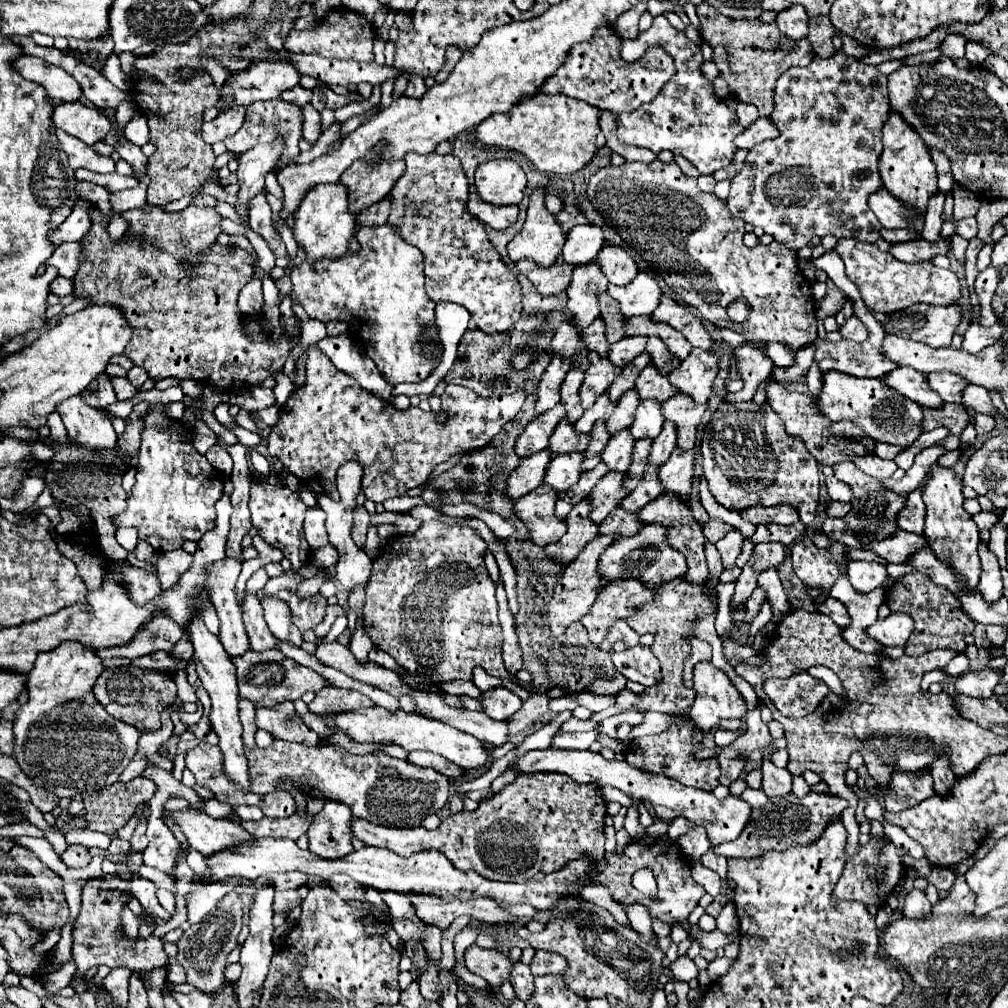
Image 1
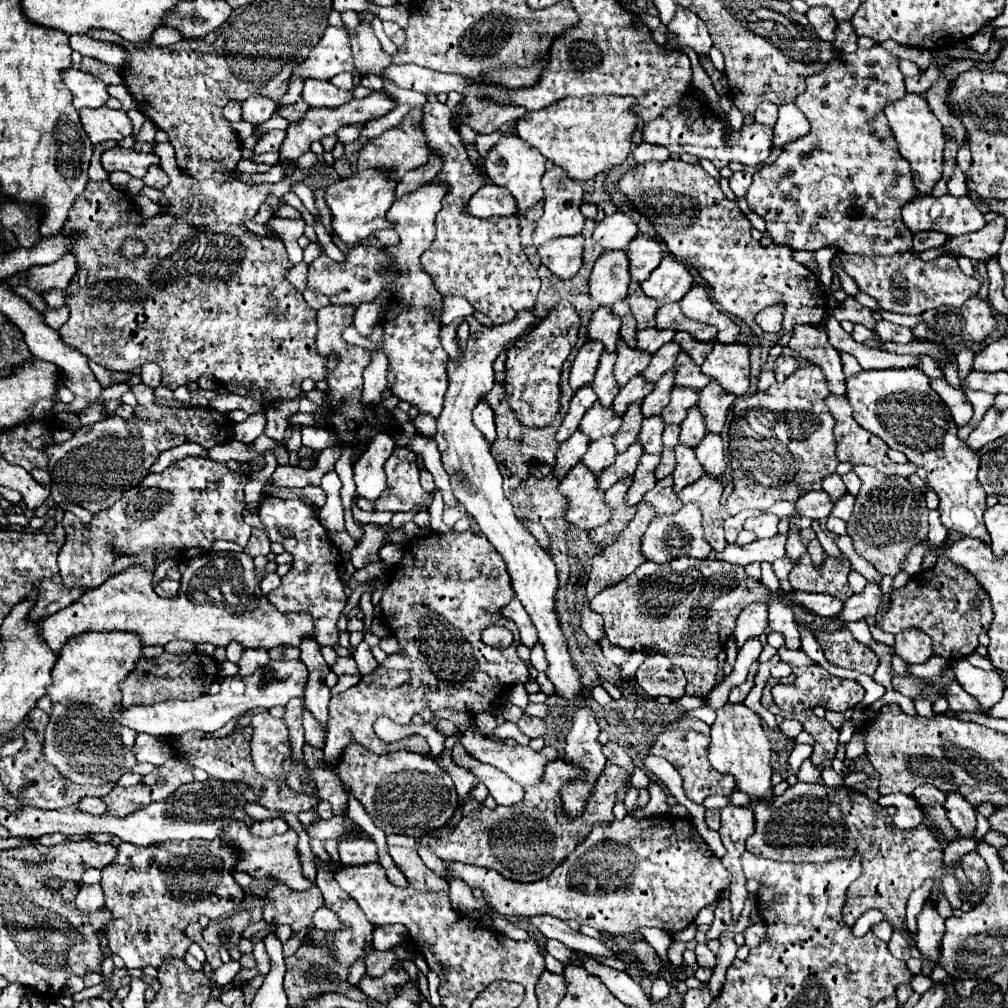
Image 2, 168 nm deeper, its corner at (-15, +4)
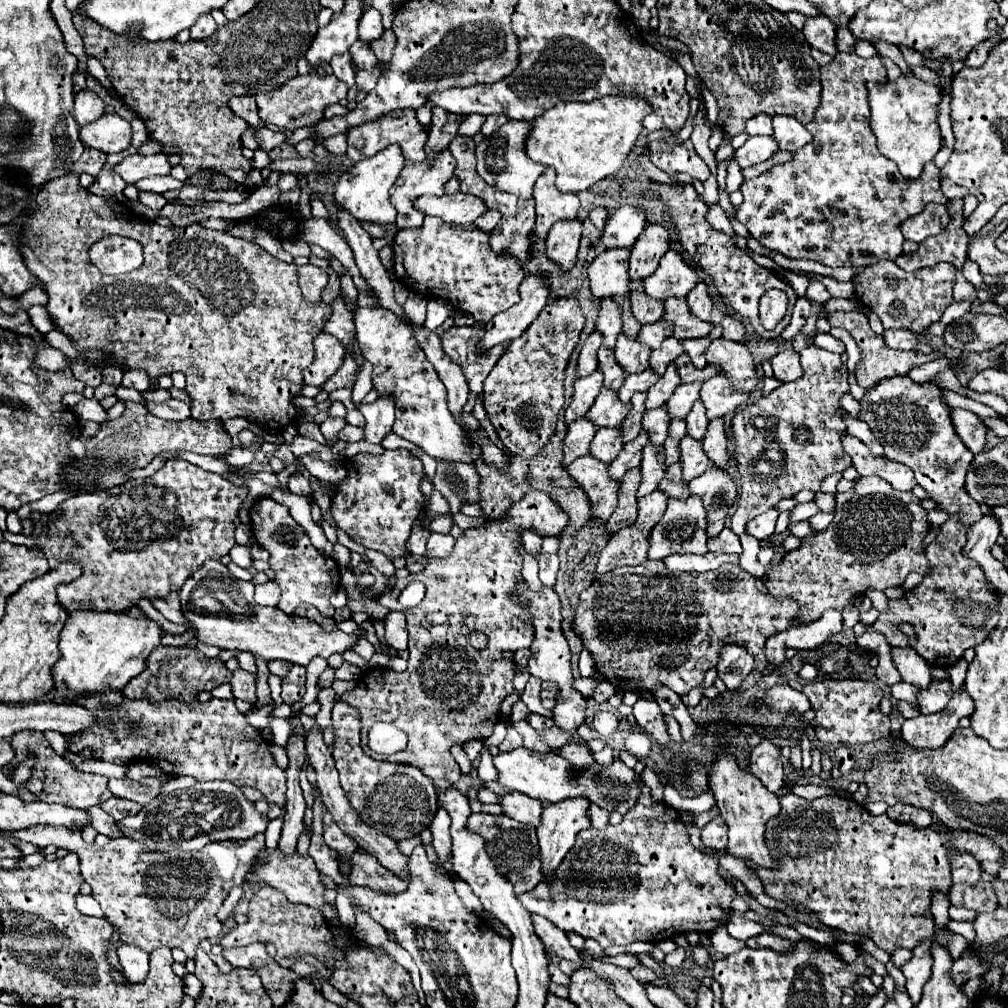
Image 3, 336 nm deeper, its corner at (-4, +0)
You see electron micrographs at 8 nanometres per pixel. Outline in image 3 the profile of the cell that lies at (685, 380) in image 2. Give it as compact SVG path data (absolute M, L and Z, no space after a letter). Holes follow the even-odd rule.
M681 354L681 356L675 360L675 366L677 366L679 376L681 376L683 382L695 382L695 380L705 382L705 380L721 374L721 368L717 368L717 366L713 366L713 364L707 364L705 368L695 368L693 362L691 362L691 358L689 358L687 354Z

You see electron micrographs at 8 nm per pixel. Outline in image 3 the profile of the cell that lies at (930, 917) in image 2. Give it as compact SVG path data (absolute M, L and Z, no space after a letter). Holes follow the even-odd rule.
M929 938L929 940L923 940L923 942L913 950L913 958L901 966L901 972L903 972L905 978L907 978L905 988L907 988L913 1004L919 1004L919 1000L921 1000L921 990L923 990L925 982L927 982L929 976L931 976L933 958L931 958L931 952L929 952L929 948L931 948L929 944L931 944L931 938Z

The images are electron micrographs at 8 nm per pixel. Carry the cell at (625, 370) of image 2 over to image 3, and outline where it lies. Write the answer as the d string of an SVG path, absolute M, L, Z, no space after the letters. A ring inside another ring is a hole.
M619 334L617 346L615 346L615 358L627 376L647 370L649 354L651 354L651 348L645 348L645 344L641 344L639 340L631 340L625 334Z

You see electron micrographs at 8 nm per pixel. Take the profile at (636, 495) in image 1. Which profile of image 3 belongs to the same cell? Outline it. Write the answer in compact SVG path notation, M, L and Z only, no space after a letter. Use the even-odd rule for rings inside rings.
M685 436L681 440L681 464L683 464L683 478L687 482L701 476L711 466L709 458L705 458L705 452L701 448L701 440L693 440L691 436Z

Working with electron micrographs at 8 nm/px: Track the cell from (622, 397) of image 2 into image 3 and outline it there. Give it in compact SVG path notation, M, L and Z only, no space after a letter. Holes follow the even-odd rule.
M647 368L647 370L641 372L641 374L627 376L625 384L619 388L619 398L621 398L623 402L631 402L631 396L633 396L633 394L636 392L647 392L657 380L659 380L659 376L657 376L651 368Z

